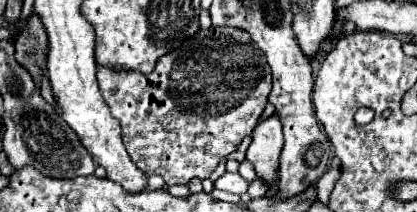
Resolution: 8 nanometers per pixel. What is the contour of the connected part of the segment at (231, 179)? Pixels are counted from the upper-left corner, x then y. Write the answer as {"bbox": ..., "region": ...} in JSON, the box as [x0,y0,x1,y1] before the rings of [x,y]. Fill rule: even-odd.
{"bbox":[214,172,248,194],"region":[[[228,172],[224,176],[220,176],[214,182],[214,186],[220,190],[226,190],[226,192],[232,192],[232,194],[244,194],[248,190],[248,182],[240,174],[228,174]]]}

